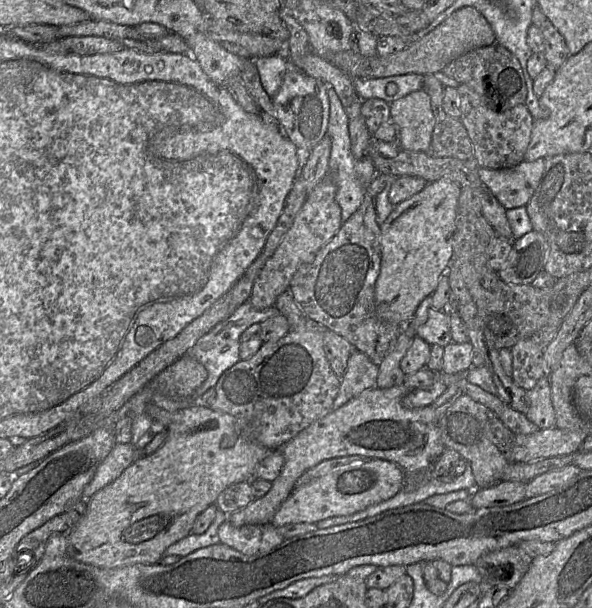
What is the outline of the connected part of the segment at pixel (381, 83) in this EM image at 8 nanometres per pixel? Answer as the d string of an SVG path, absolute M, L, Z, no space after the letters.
M408 73L385 78L354 79L361 99L380 98L391 103L413 91L423 89L423 75Z

